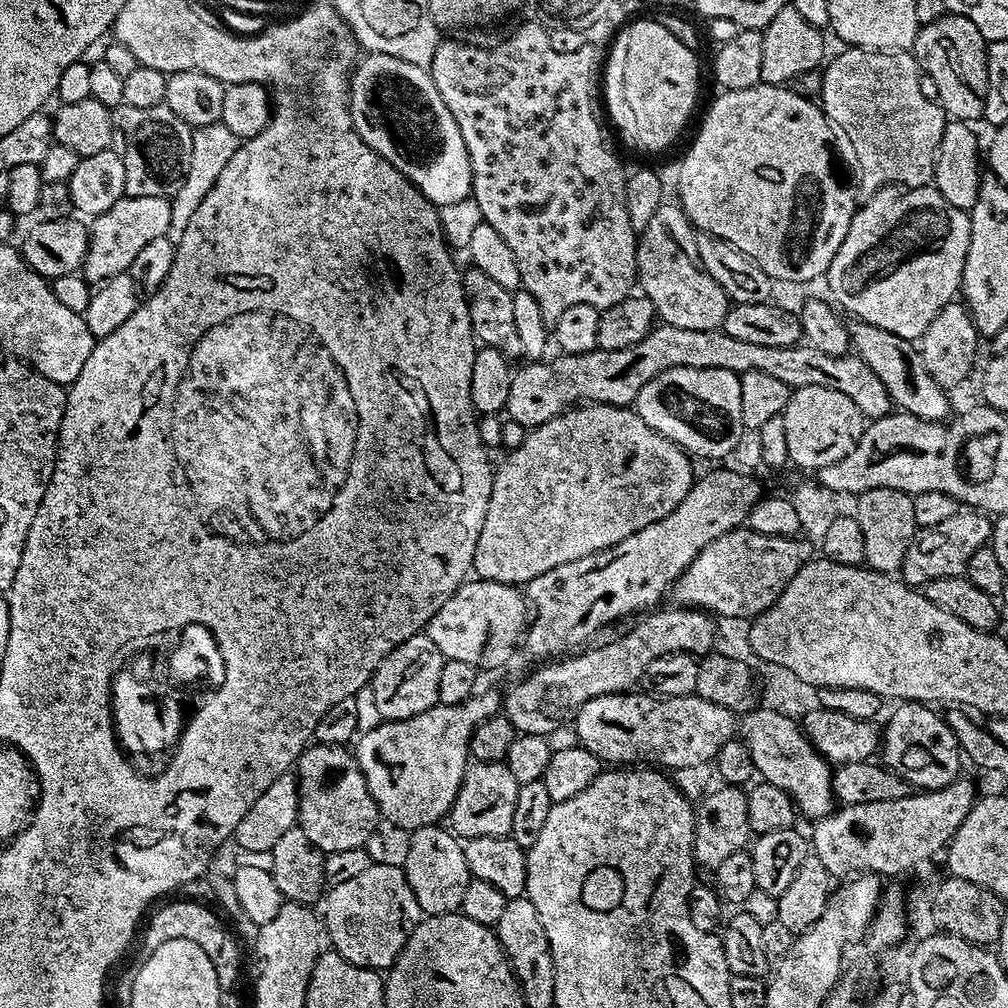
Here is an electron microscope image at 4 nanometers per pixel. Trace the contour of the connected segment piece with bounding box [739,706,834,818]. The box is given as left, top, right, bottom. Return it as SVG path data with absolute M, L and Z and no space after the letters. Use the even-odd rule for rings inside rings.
M760 706L757 712L745 714L740 732L756 764L757 773L767 783L786 790L795 800L801 817L819 818L833 811L833 769L819 749L804 735L803 727L793 717Z

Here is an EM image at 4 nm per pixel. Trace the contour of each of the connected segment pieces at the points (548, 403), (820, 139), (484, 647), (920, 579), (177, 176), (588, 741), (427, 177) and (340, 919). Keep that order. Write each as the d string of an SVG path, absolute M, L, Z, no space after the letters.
M661 323L653 327L652 333L642 338L642 342L626 346L626 350L596 349L578 355L563 353L557 357L552 364L548 360L526 362L522 368L517 367L513 371L504 411L507 419L531 430L575 404L632 406L638 398L638 390L642 390L650 378L658 378L658 374L675 368L730 370L737 374L758 370L758 374L771 374L793 390L802 386L826 386L830 390L838 390L838 394L846 394L846 398L850 398L850 402L854 402L869 421L887 416L894 408L878 374L874 374L874 370L855 354L826 354L806 342L790 346L758 346L754 342L730 338L730 334L719 328L682 330L682 326Z
M758 83L753 88L734 90L733 92L721 91L720 97L708 108L704 121L700 124L700 133L696 141L688 148L684 161L679 161L680 188L678 203L688 215L688 219L701 232L709 232L726 242L730 242L742 253L743 256L753 260L767 276L773 281L793 280L796 284L804 284L807 280L816 280L825 275L834 262L834 254L838 254L838 246L842 246L842 238L846 238L846 230L850 230L850 222L854 218L858 207L858 199L852 193L848 180L840 172L832 172L832 132L834 125L824 114L824 109L819 103L802 98L794 94L787 86L778 84Z
M479 578L465 579L460 589L430 618L426 635L438 650L442 650L445 660L454 662L470 662L478 670L484 668L500 668L516 652L516 647L521 647L526 631L526 625L530 620L530 604L525 593L515 584L503 584L493 580Z
M961 510L954 518L944 520L939 526L921 528L910 542L904 559L902 579L913 586L923 586L927 580L962 576L968 571L970 558L992 538L992 520L979 510Z
M123 103L112 109L112 123L115 131L124 139L122 155L126 166L126 186L124 194L126 196L141 196L142 198L158 198L167 196L169 198L178 194L182 190L182 182L186 182L186 170L190 170L190 150L192 149L192 134L194 129L174 110L170 110L167 104L150 106L150 110L142 110L138 106L130 106Z
M629 690L590 698L590 702L586 702L586 706L582 706L582 710L578 710L574 727L579 747L590 750L590 754L594 754L605 765L659 766L664 770L675 770L715 761L716 751L722 747L726 739L724 714L726 714L724 706L716 705L695 694L658 696L647 690Z
M367 53L352 70L348 109L362 142L390 162L431 204L444 209L471 197L470 154L428 68L390 54Z
M372 863L370 870L363 874L357 874L346 882L338 882L327 889L328 901L322 911L322 924L326 929L326 936L332 939L331 947L342 958L346 958L354 966L374 968L377 970L391 969L396 960L402 954L410 934L422 919L420 903L406 878L403 867L394 865Z

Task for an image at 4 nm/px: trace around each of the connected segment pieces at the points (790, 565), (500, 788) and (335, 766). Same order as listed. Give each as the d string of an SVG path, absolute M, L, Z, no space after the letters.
M747 526L714 538L673 582L670 600L682 608L698 608L713 617L755 618L770 607L803 564L813 559L811 543L796 536L767 536Z
M478 760L469 763L462 786L452 803L451 831L465 841L483 836L507 836L514 826L514 806L521 784L510 774L507 763L499 760Z
M317 744L305 748L300 759L294 765L294 775L300 789L300 814L298 826L310 838L315 848L321 853L327 854L334 850L354 850L363 848L371 832L378 828L381 819L376 800L368 789L368 780L364 777L364 771L360 763L356 761L353 749L342 744Z

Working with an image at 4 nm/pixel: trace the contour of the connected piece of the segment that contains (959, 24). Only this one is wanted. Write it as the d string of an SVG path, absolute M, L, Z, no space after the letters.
M945 14L934 22L923 25L916 36L914 55L920 71L932 79L936 87L935 99L944 109L945 117L956 122L976 122L986 110L986 54L988 44L984 35L970 22L968 16Z

